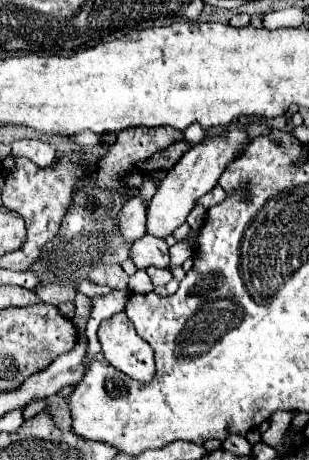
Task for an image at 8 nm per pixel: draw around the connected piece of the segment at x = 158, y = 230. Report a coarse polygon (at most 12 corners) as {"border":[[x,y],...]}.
{"border":[[245,117],[193,145],[149,201],[147,231],[169,237],[249,145]]}

